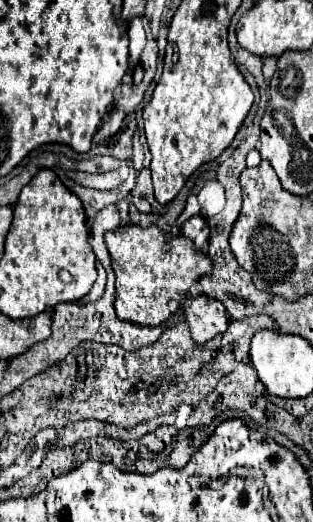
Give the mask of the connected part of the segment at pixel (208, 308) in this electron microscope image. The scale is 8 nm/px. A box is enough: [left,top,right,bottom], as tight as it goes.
[184,296,228,344]

